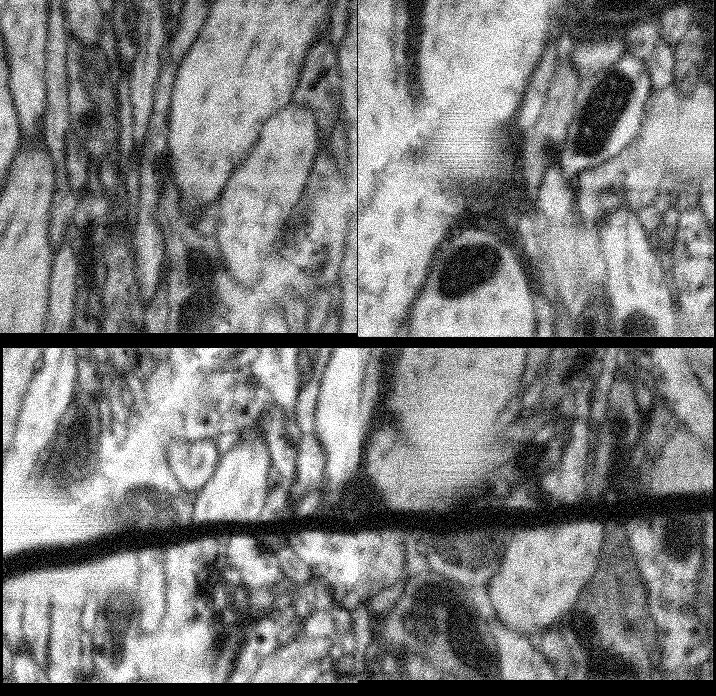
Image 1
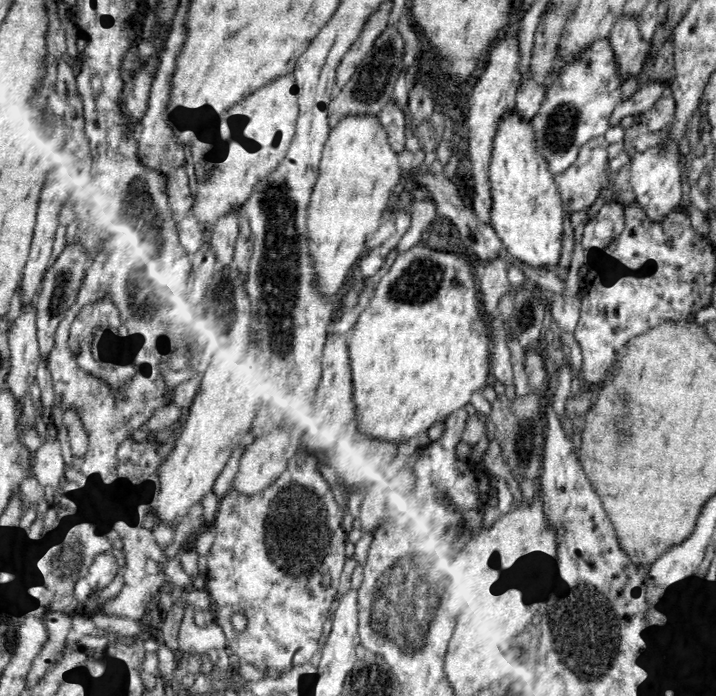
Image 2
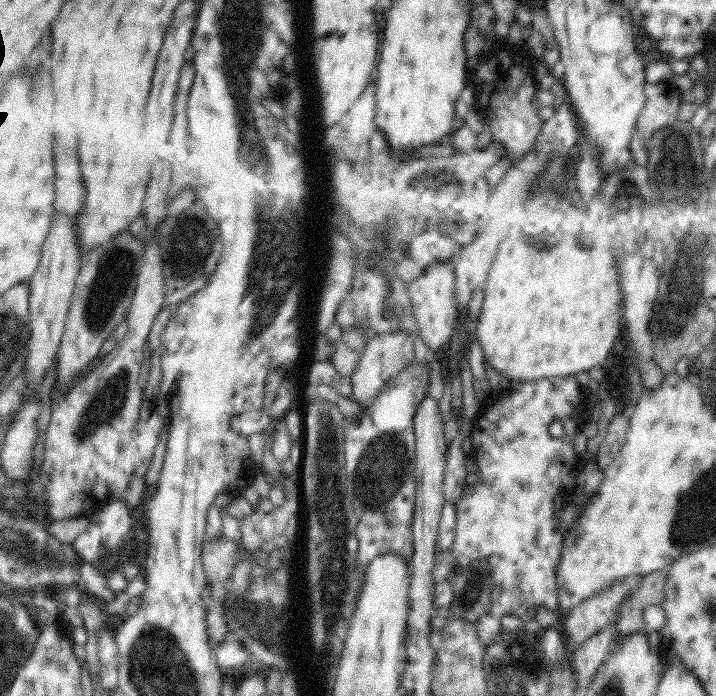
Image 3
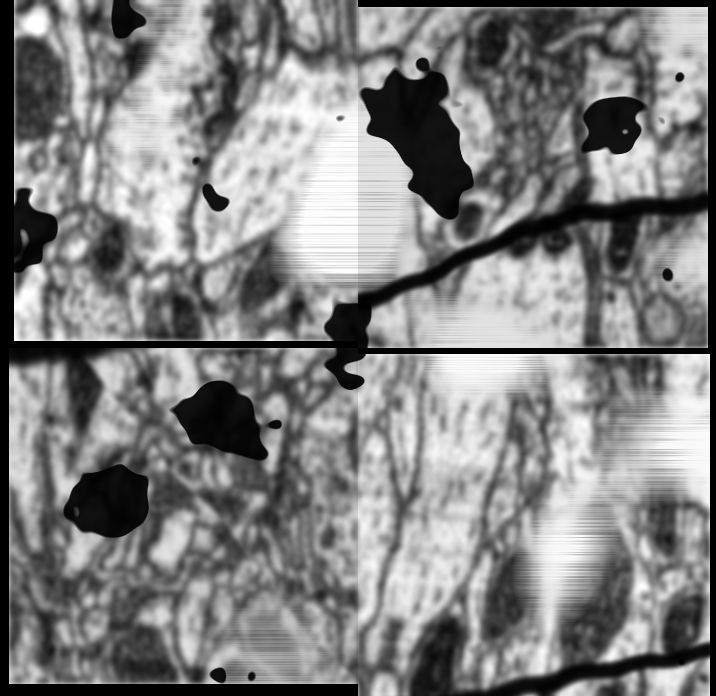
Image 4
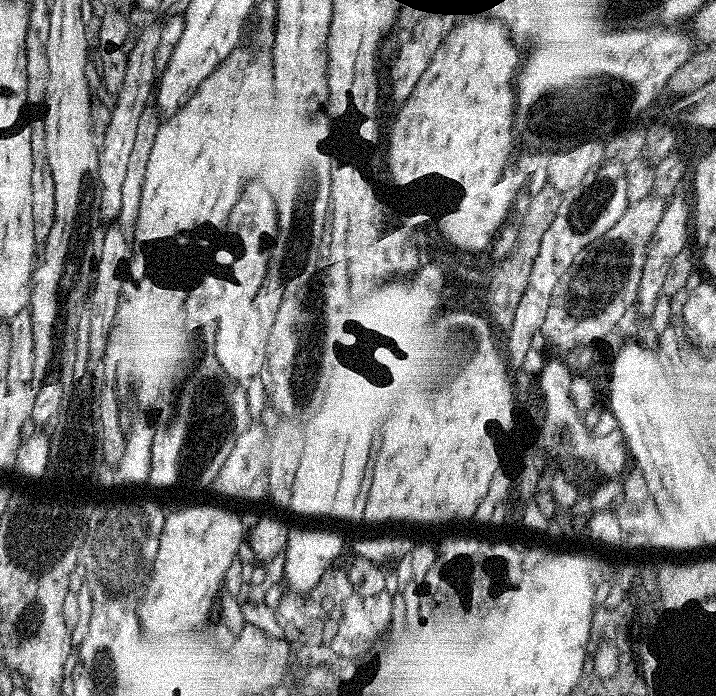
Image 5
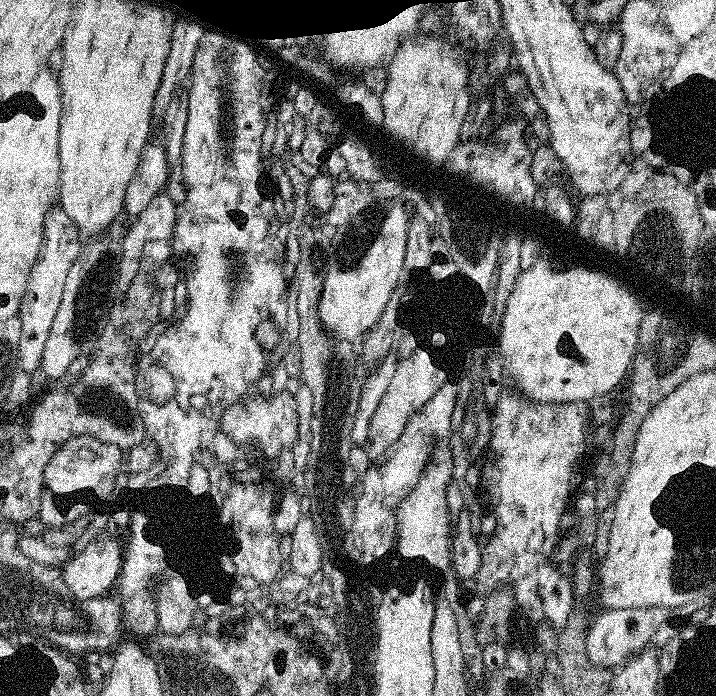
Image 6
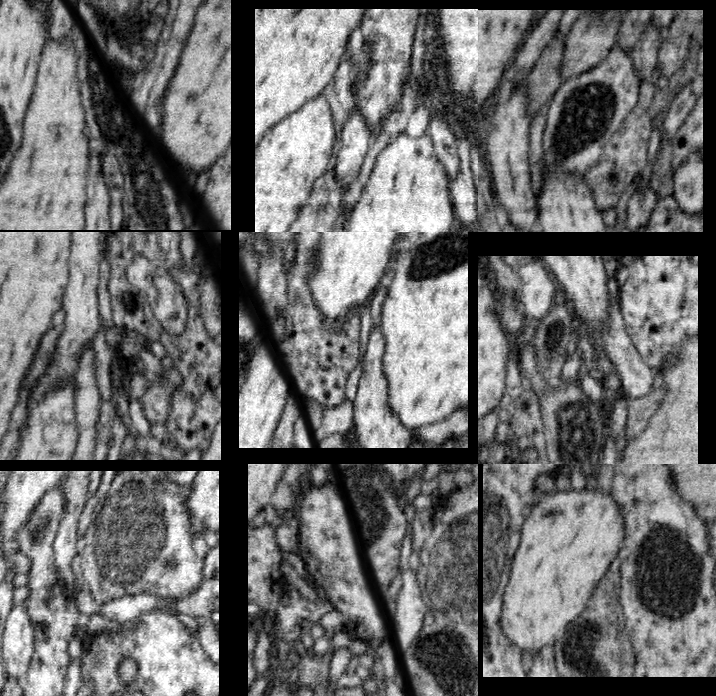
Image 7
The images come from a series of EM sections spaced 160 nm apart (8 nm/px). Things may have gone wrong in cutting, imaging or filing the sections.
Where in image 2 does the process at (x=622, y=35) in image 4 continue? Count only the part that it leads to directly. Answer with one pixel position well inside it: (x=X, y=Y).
(x=495, y=93)

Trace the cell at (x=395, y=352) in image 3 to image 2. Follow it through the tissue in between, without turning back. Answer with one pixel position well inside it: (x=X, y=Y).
(x=266, y=459)

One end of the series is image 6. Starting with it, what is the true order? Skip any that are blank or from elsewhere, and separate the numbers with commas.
6, 3, 4, 2, 7, 1, 5

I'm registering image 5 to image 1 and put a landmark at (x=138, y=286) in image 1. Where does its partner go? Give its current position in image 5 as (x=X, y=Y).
(x=111, y=352)

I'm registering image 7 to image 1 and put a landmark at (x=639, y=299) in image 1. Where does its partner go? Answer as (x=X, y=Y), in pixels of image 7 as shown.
(x=597, y=328)

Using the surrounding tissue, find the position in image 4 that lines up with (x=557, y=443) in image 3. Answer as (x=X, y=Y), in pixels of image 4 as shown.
(x=203, y=63)

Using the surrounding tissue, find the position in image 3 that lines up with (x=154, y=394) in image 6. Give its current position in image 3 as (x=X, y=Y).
(x=176, y=352)

